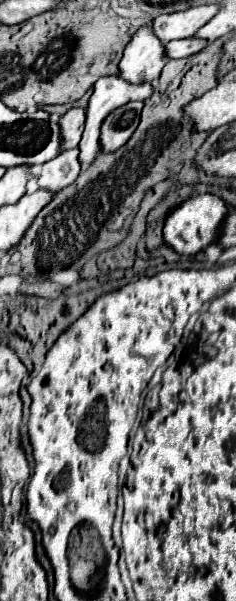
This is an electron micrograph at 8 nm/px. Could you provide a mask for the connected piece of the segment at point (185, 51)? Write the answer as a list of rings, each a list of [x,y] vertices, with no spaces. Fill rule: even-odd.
[[[194,37],[176,39],[176,41],[170,41],[164,45],[164,53],[168,59],[182,59],[182,57],[190,57],[192,53],[198,53],[206,45],[208,45],[208,41],[194,39]]]

